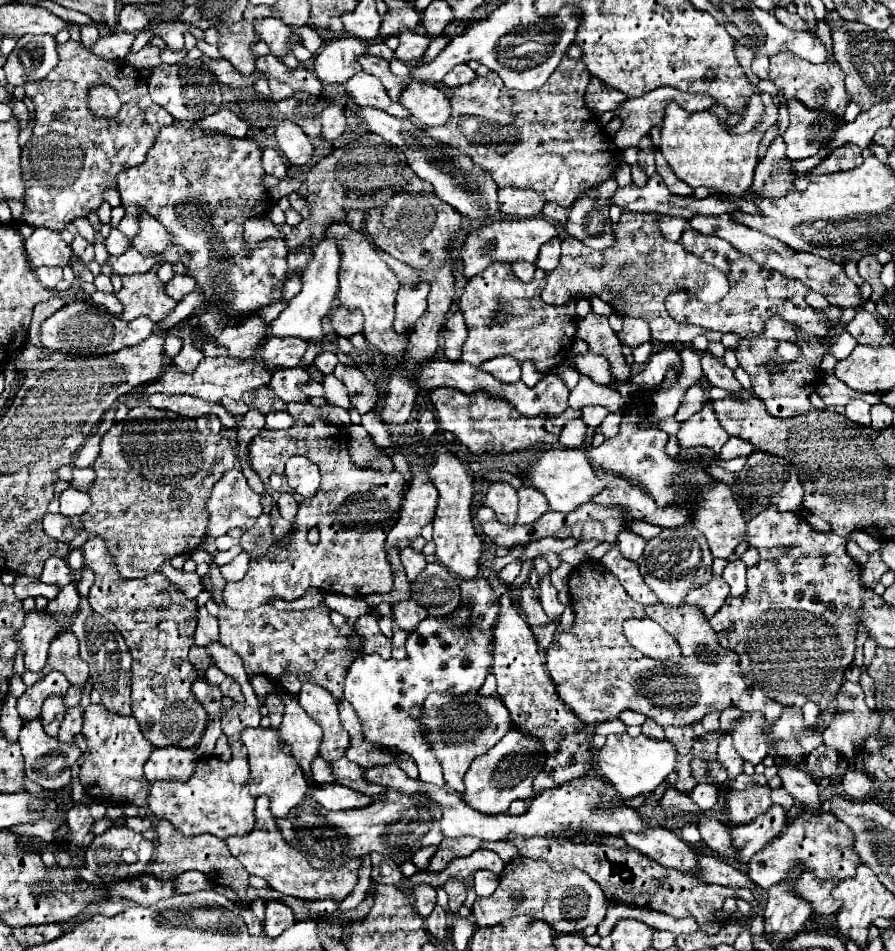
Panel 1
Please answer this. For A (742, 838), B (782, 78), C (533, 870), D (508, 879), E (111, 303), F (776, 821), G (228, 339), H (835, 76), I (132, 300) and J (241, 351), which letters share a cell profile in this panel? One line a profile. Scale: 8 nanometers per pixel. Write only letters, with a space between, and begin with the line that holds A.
A F
B H
C D
E
G J
I

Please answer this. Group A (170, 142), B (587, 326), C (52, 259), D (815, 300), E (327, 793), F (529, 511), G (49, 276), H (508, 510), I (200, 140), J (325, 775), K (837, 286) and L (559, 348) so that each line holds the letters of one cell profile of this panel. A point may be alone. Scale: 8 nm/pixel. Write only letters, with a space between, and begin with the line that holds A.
A I
B
C
D
E
F
G
H
J
K
L

